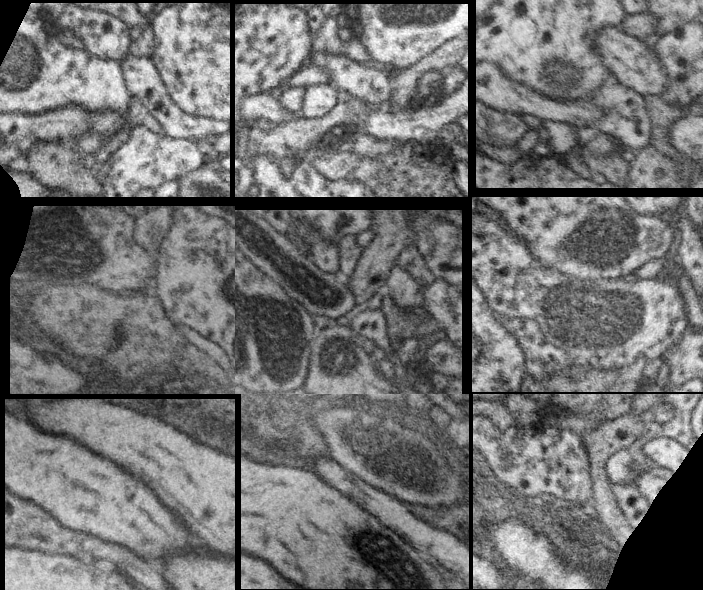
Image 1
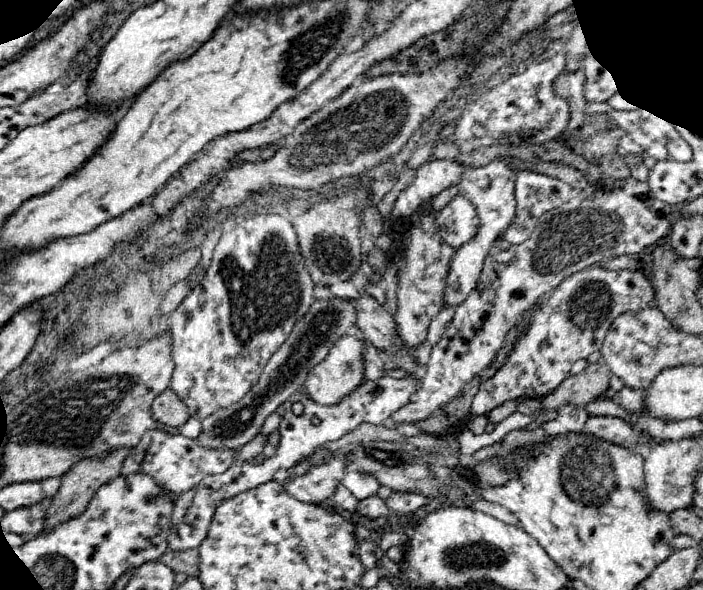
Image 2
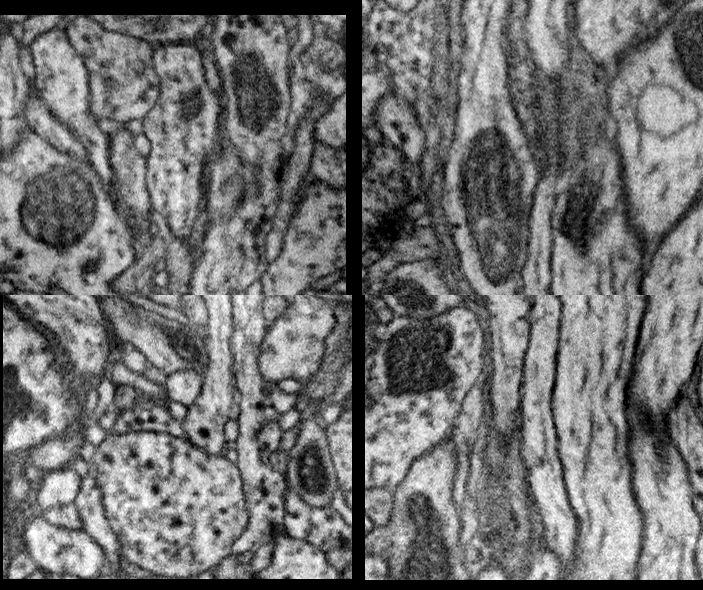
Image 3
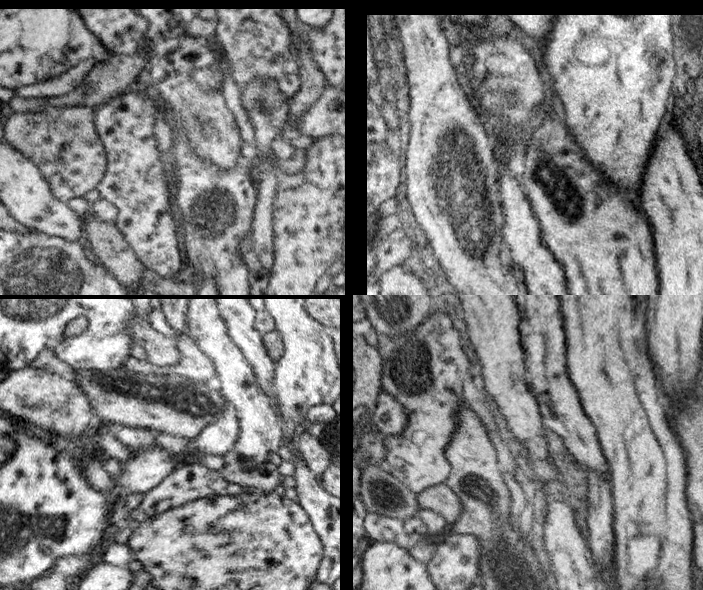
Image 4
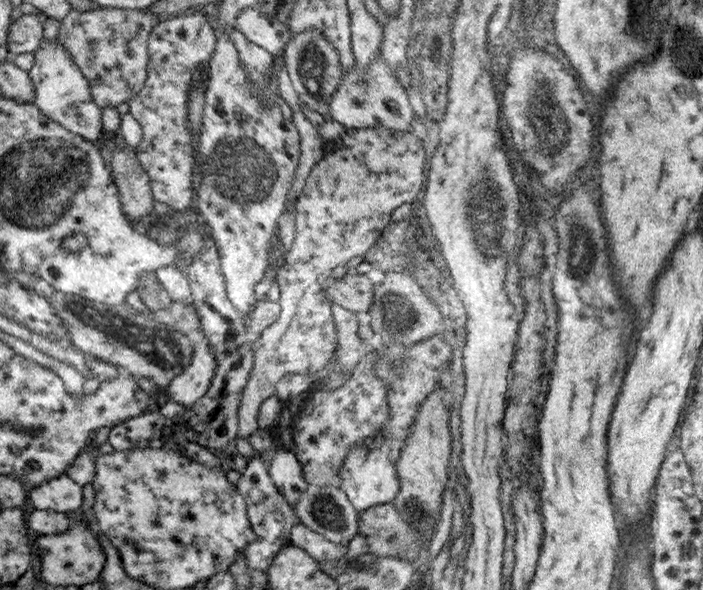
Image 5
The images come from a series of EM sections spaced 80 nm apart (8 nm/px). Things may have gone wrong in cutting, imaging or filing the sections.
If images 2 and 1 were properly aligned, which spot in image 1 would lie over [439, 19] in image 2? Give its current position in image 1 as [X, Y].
[493, 568]

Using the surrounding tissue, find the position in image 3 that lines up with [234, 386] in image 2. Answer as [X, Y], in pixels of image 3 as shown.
[346, 432]

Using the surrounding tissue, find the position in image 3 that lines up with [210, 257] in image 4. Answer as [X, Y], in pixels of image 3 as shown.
[217, 227]

